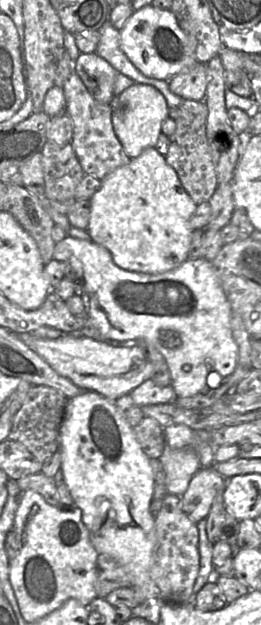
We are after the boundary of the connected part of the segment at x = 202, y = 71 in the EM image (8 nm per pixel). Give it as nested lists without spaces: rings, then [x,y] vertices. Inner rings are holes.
[[[197,62],[192,68],[174,75],[168,82],[171,92],[182,99],[205,102],[207,65]]]

